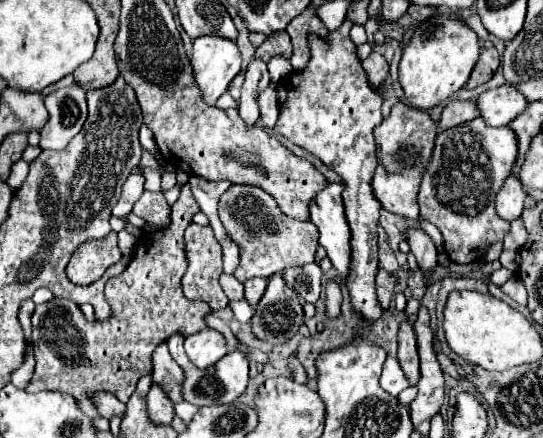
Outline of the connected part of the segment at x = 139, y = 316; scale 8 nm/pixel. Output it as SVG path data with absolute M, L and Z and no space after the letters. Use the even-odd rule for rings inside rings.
M185 184L181 188L179 200L173 204L171 212L171 226L155 232L145 232L137 240L135 256L125 268L123 274L109 278L105 284L105 294L109 294L109 306L111 306L111 316L107 320L95 320L87 322L81 308L67 300L67 298L53 298L49 304L39 304L33 312L33 350L35 350L35 372L33 378L27 384L27 392L41 392L41 390L55 390L55 392L67 392L81 402L81 410L85 410L91 418L99 418L97 406L91 400L93 392L111 392L115 394L121 402L127 402L135 390L137 380L141 374L147 374L153 370L151 366L151 354L157 348L159 342L167 340L171 334L181 332L185 336L195 334L203 328L207 328L207 316L211 314L211 308L205 306L205 302L193 302L183 296L181 290L181 278L187 270L187 256L185 256L185 238L183 232L191 224L193 214L199 212L199 206Z

